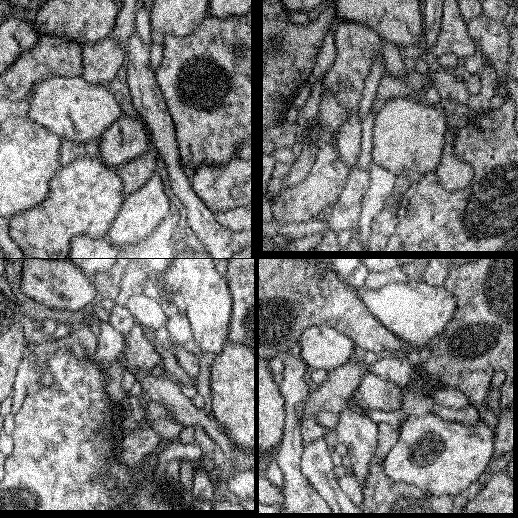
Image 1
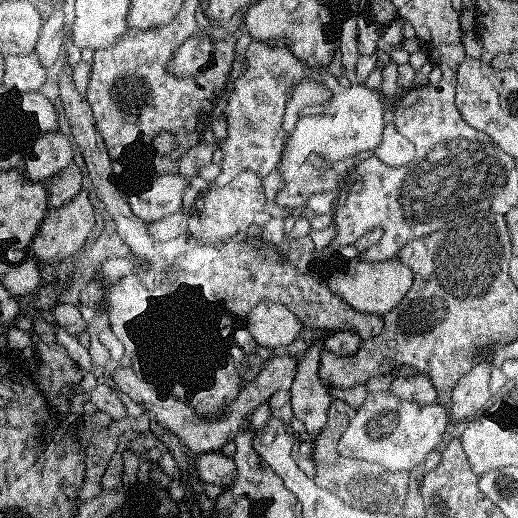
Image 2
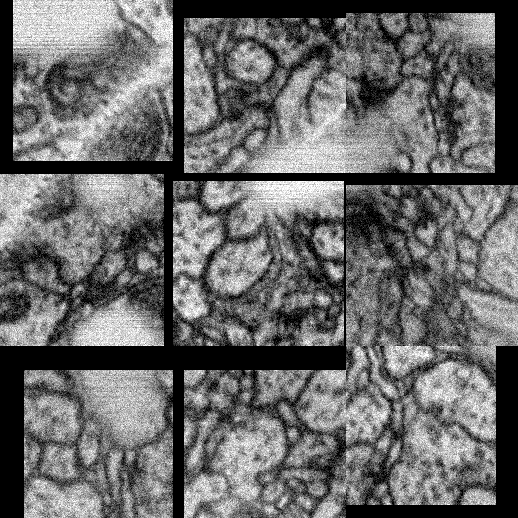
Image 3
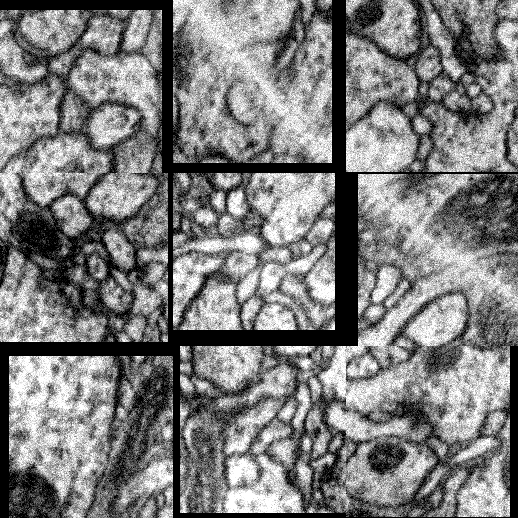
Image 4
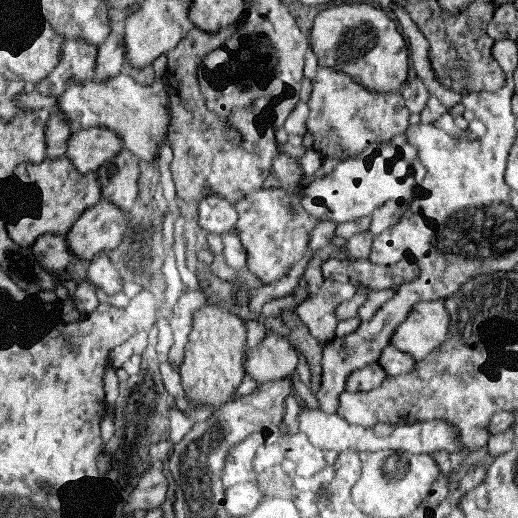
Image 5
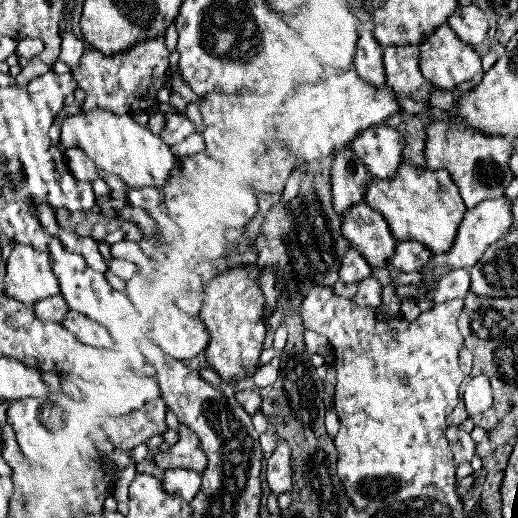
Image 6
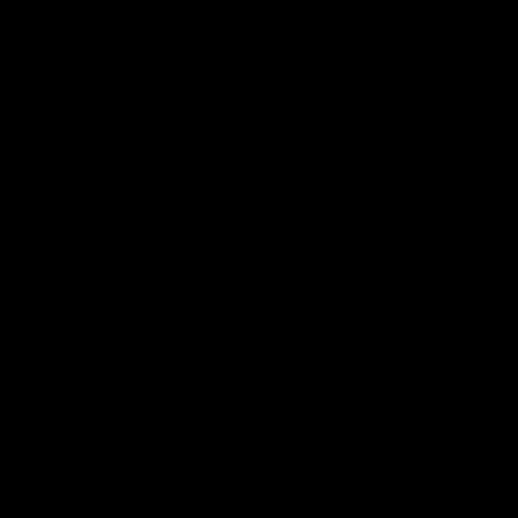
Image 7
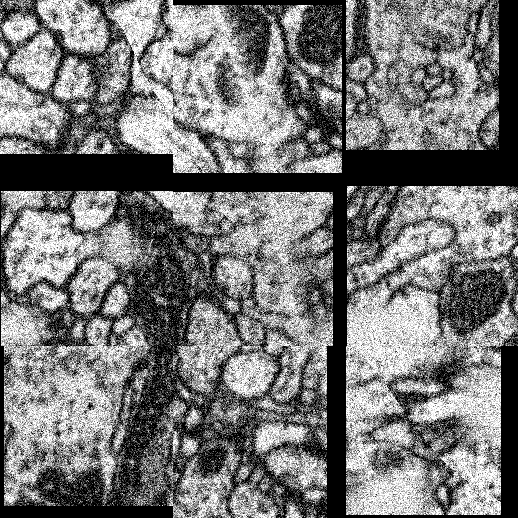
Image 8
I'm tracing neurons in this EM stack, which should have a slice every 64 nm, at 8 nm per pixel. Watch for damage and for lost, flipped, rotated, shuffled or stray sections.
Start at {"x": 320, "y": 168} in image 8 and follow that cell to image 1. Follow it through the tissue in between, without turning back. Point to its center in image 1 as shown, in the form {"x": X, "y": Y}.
{"x": 409, "y": 135}

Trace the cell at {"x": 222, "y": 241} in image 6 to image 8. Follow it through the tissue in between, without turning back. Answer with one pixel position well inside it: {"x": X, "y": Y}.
{"x": 253, "y": 332}

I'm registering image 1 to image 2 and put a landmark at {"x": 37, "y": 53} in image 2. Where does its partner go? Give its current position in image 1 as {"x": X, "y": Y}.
{"x": 109, "y": 44}

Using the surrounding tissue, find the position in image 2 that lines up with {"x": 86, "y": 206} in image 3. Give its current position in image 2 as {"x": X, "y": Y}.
{"x": 452, "y": 318}

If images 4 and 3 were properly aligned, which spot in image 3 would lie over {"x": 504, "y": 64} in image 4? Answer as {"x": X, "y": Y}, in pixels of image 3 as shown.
{"x": 417, "y": 121}

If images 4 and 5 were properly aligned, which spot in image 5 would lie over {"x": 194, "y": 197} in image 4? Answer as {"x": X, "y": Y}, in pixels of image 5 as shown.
{"x": 188, "y": 236}

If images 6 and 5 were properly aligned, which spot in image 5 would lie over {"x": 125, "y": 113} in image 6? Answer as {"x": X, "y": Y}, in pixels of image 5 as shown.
{"x": 350, "y": 158}

